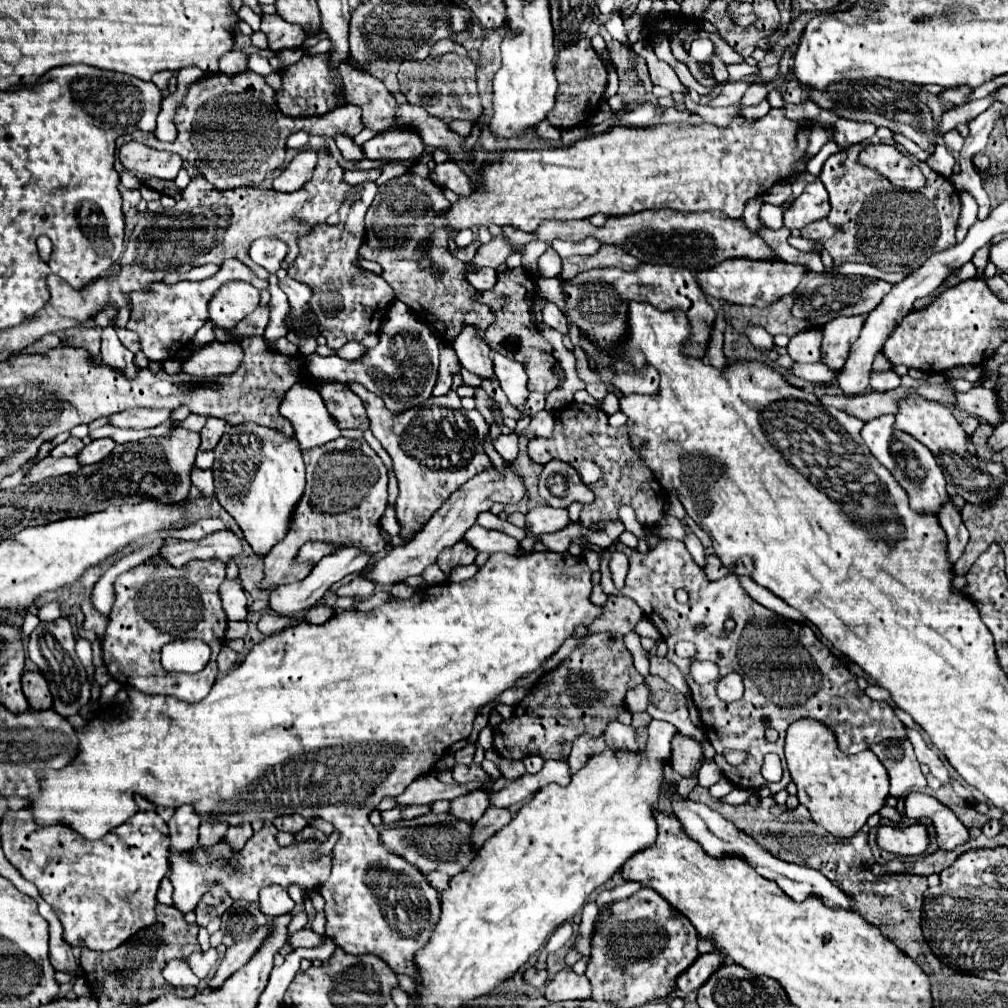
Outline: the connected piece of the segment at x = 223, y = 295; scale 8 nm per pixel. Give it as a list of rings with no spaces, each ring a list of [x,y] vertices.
[[[229,282],[209,300],[209,318],[217,328],[229,330],[259,306],[259,290],[247,282]]]

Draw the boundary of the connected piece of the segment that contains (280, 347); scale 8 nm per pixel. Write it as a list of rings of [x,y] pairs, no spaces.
[[[282,337],[273,343],[272,348],[280,354],[294,357],[298,353],[298,347],[287,340],[286,337]]]

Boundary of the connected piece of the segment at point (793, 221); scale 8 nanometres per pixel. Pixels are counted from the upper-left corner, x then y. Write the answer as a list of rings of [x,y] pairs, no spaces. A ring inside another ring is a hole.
[[[815,180],[809,184],[809,192],[803,192],[799,198],[791,202],[791,208],[783,216],[783,224],[793,230],[801,230],[803,226],[821,220],[829,212],[829,196],[821,184]]]

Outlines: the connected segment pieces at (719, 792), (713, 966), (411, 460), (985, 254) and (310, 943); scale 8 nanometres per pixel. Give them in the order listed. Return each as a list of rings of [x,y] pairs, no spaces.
[[[723,776],[723,778],[721,778],[717,784],[715,784],[715,786],[711,786],[711,788],[709,788],[709,792],[711,792],[713,796],[723,798],[723,796],[727,796],[727,794],[729,794],[733,788],[735,788],[735,786],[731,784],[731,780],[727,780],[727,778]]]
[[[717,952],[701,954],[701,956],[691,964],[691,968],[687,968],[687,970],[681,974],[681,978],[677,980],[679,990],[685,992],[685,994],[689,994],[689,992],[701,988],[701,986],[709,980],[709,976],[711,976],[717,968],[721,968],[721,966],[723,966],[723,956],[721,956],[721,954],[717,954]]]
[[[351,388],[365,404],[371,432],[387,450],[393,460],[393,468],[399,480],[399,496],[395,500],[397,522],[401,524],[401,536],[409,542],[437,508],[457,490],[465,480],[489,468],[491,460],[483,450],[483,438],[489,432],[485,418],[477,410],[465,410],[455,390],[441,398],[431,396],[423,406],[403,412],[397,420],[389,416],[383,400],[365,392],[365,388]]]
[[[989,241],[985,246],[983,246],[975,253],[972,259],[972,262],[977,268],[977,274],[982,274],[984,272],[989,257],[991,245],[992,243],[991,241]]]
[[[303,928],[303,930],[295,932],[295,934],[289,938],[289,946],[291,946],[291,948],[313,948],[313,946],[321,944],[321,940],[323,940],[323,936],[315,934],[315,932],[309,930],[309,928]]]

